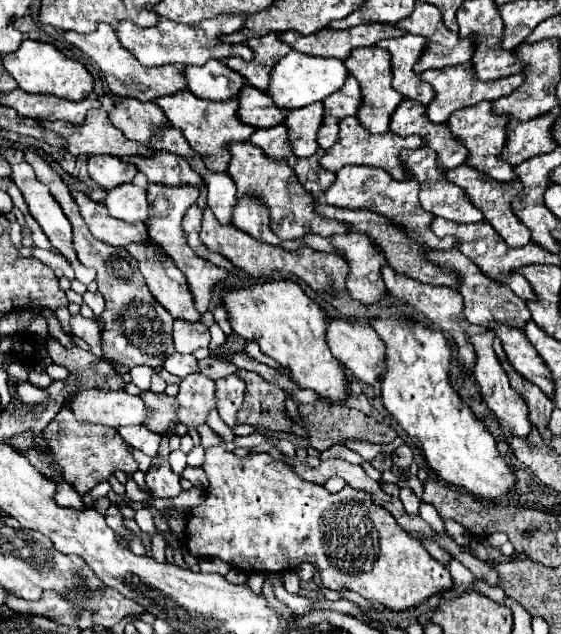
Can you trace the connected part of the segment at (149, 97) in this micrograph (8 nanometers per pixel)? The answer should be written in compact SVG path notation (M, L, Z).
M101 23L97 27L95 33L89 35L79 35L75 31L67 31L65 39L69 43L73 43L75 47L79 47L83 53L87 53L103 71L109 89L119 95L119 97L135 97L139 101L155 101L159 97L165 95L175 95L177 91L185 91L185 73L179 71L179 67L175 65L163 65L163 67L143 67L137 57L133 57L133 53L129 53L129 49L125 49L119 41L117 41L117 33L111 25Z

